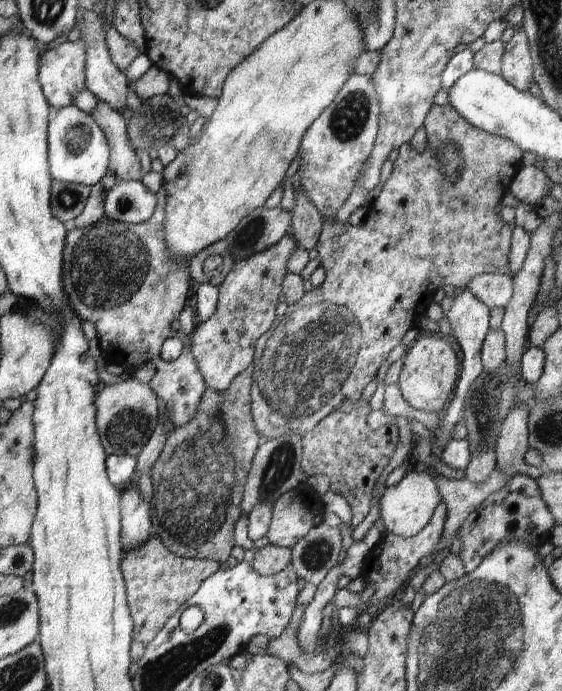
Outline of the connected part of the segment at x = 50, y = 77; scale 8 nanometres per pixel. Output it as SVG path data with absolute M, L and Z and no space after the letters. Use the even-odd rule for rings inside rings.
M84 38L69 42L63 40L54 47L49 47L44 54L40 56L38 78L42 92L52 107L53 111L71 105L74 102L74 96L80 90L86 89L85 76L85 44Z

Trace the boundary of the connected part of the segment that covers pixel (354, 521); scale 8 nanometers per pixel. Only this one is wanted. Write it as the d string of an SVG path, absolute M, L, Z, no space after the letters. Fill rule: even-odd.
M344 401L340 408L323 418L316 428L301 436L302 472L309 477L320 474L330 479L329 490L344 496L344 500L350 504L352 530L368 516L372 490L388 466L399 440L396 424L389 423L383 428L372 430L366 420L370 412L372 408L369 402Z

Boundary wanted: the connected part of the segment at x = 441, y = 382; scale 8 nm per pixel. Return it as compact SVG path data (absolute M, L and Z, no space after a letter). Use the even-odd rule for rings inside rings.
M419 335L416 343L404 354L404 368L397 385L406 402L417 410L443 413L446 400L458 382L458 359L450 343L445 338Z

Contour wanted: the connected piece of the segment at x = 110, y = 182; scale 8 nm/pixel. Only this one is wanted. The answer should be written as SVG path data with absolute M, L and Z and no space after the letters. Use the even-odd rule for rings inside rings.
M108 173L98 184L91 186L90 196L86 202L84 210L77 216L69 226L76 228L84 228L90 224L94 224L97 220L100 220L105 215L104 212L104 198L114 185L116 184L116 178L112 174Z

